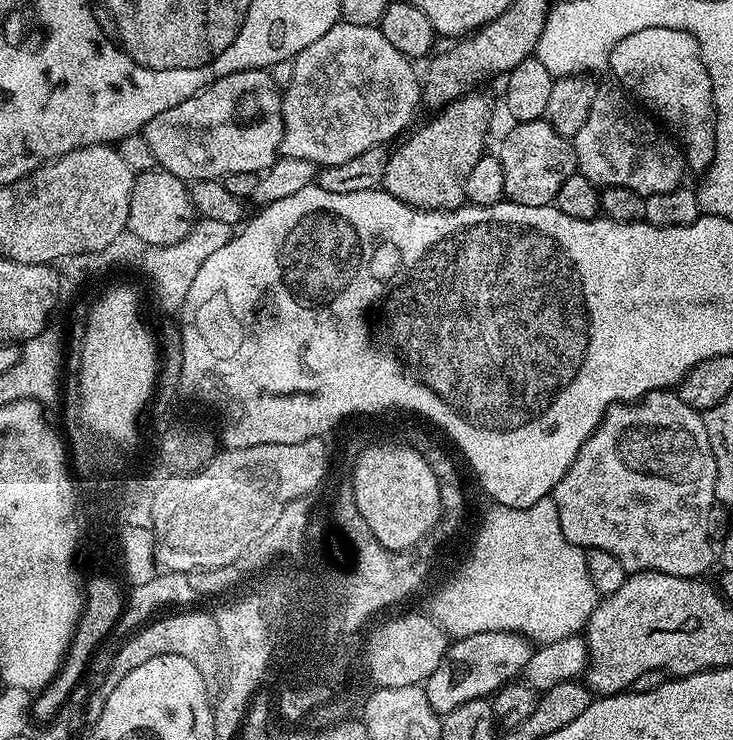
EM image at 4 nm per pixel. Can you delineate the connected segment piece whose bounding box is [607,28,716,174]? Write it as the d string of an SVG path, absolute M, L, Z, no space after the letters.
M669 28L638 30L613 46L608 53L607 67L612 68L613 74L616 75L615 83L635 97L649 113L655 114L659 123L671 133L675 143L684 153L687 171L697 174L707 172L716 149L716 103L712 100L712 83L700 53L700 43L689 32L682 30Z

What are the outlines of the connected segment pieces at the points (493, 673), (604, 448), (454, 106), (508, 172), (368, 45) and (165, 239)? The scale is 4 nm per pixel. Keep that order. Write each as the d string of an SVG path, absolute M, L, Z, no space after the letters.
M483 632L453 639L438 670L422 685L426 698L434 711L443 714L471 700L491 697L523 673L533 651L532 641L516 632Z
M661 390L646 394L638 402L609 406L551 497L558 506L562 534L579 548L597 548L614 554L628 574L661 572L700 578L712 564L708 519L712 516L712 504L717 503L717 478L705 417L682 402L675 391Z
M473 90L461 96L459 100L443 105L437 112L440 113L430 117L413 136L405 135L395 145L397 148L393 147L389 151L382 185L383 191L389 192L394 198L425 212L447 212L465 207L466 181L474 162L478 162L478 158L485 155L484 143L488 140L488 127L492 124L492 104L480 90Z
M544 118L521 120L511 126L513 128L505 134L498 149L506 181L504 200L518 206L549 206L555 201L562 182L578 170L573 141L558 134Z
M343 22L336 24L329 32L322 34L322 38L318 38L318 42L313 42L311 46L306 46L306 50L298 53L292 60L292 65L294 66L294 78L290 78L288 87L282 92L281 108L284 118L284 133L282 134L279 153L281 157L305 159L306 162L320 168L333 168L342 162L350 162L350 158L358 158L358 154L362 154L366 150L387 145L389 143L387 140L393 139L392 141L395 141L405 131L403 128L411 122L416 107L421 107L422 104L422 80L418 72L416 76L415 70L412 69L415 68L413 61L398 50L394 50L393 44L386 39L386 34L382 34L379 27L376 26L354 26Z
M163 170L142 172L136 176L136 181L130 194L130 214L128 215L127 231L129 233L133 232L141 240L141 245L164 247L181 242L190 234L193 223L192 193L187 183L179 180L174 174Z

